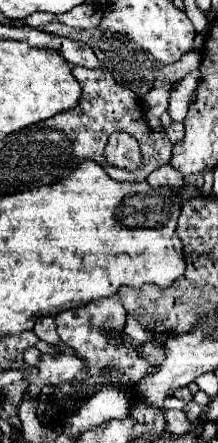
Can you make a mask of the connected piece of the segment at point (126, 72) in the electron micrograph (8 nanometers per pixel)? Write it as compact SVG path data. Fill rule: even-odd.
M50 22L50 24L46 24L42 30L54 32L54 34L58 34L58 36L64 36L64 38L70 38L70 40L80 40L80 42L88 44L88 46L94 50L94 54L102 60L102 64L112 72L112 76L114 76L120 84L132 88L140 98L142 98L148 90L158 88L158 86L162 86L162 84L166 84L166 82L176 82L178 78L186 76L188 72L194 72L194 70L200 66L200 54L198 54L198 52L188 52L186 56L182 56L182 58L180 58L178 62L174 62L172 66L158 64L158 60L154 60L150 54L146 54L144 50L140 50L140 48L138 48L134 42L130 42L126 36L116 34L116 32L106 32L106 30L102 30L102 28L86 28L86 30L82 30L82 28L70 28L70 26L60 24L60 22Z

